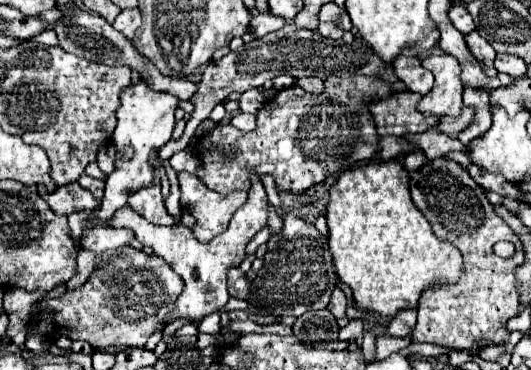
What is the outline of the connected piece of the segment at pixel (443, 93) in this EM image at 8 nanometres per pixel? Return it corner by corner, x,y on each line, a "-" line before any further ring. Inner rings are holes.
449,54
441,56
427,56
421,60
427,70
435,76
435,86
429,94
425,94
419,102
419,110
423,114
435,114
435,116
457,116
461,114
461,66
457,58

